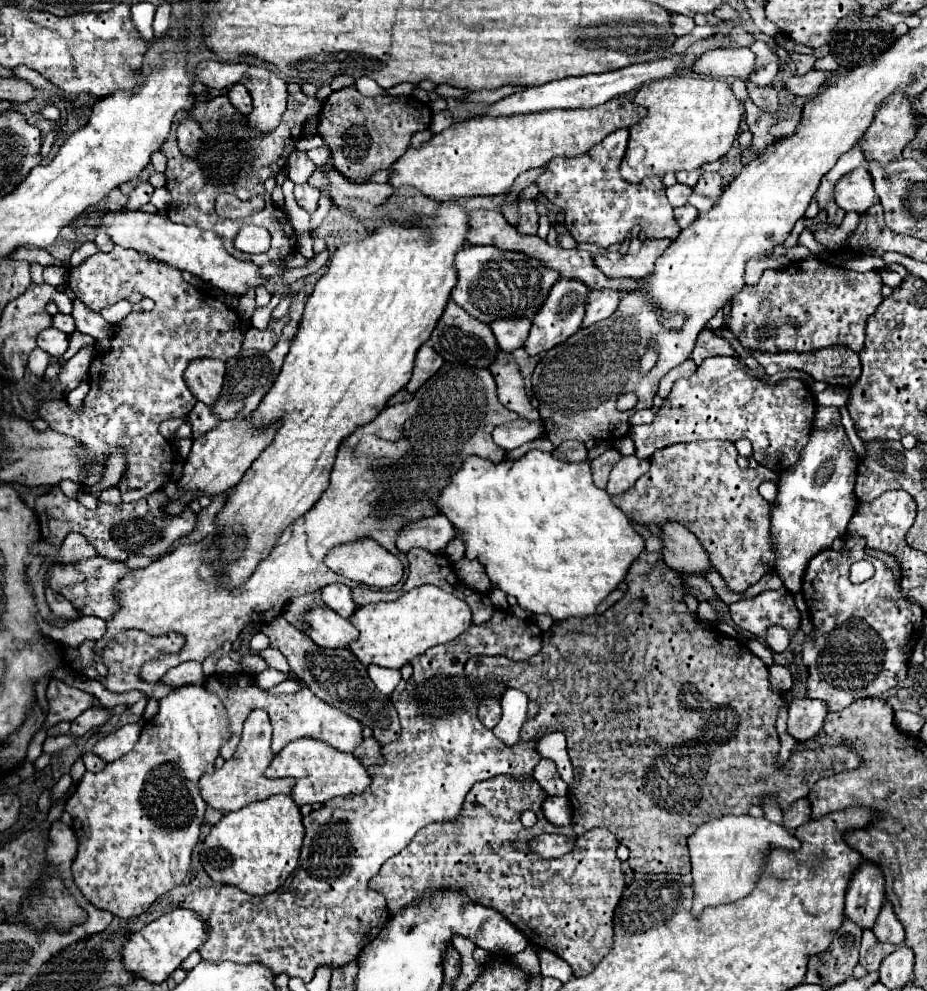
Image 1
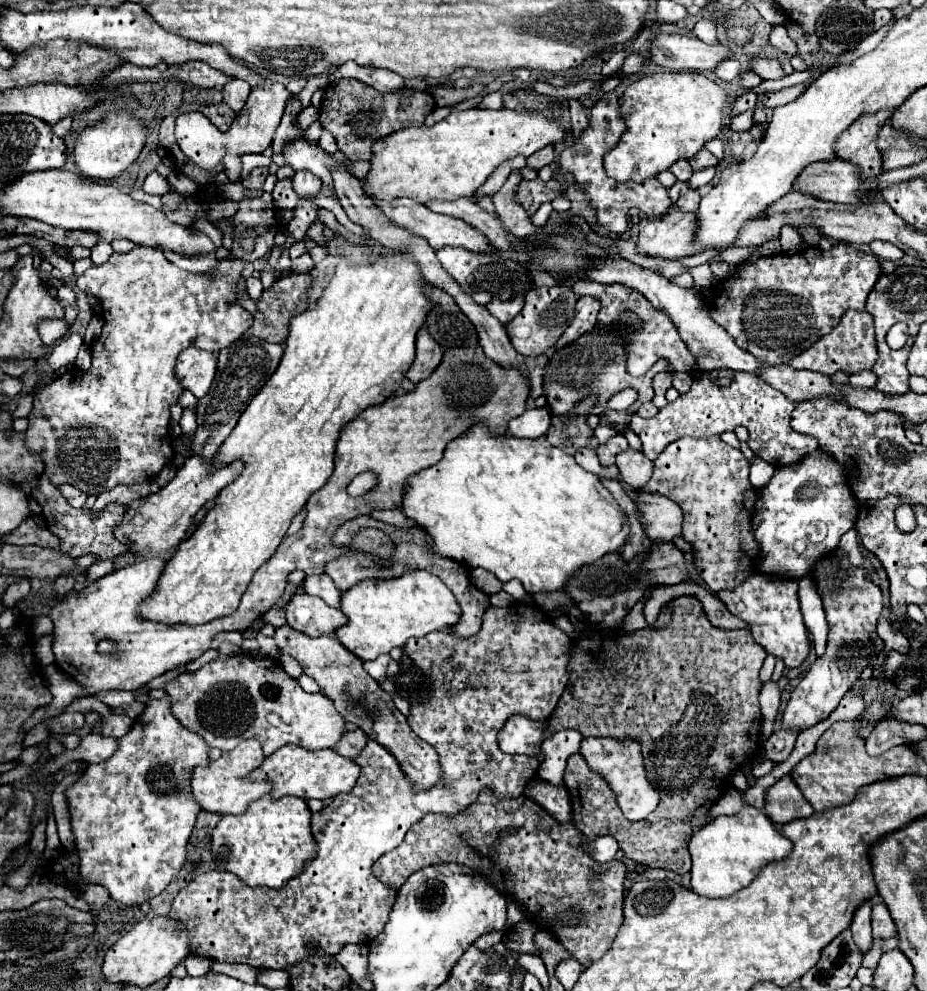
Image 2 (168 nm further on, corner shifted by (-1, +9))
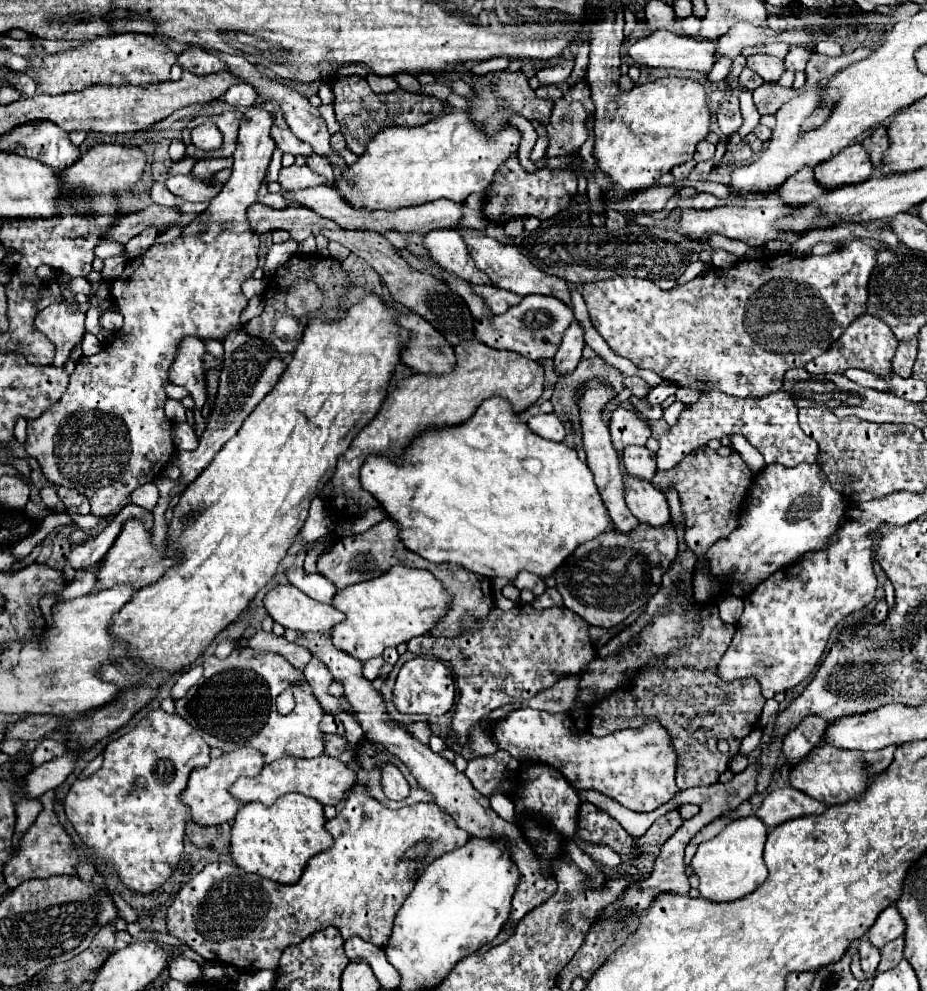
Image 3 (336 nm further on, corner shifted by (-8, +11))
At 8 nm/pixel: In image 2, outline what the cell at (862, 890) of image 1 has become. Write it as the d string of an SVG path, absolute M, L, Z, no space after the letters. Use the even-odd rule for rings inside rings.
M863 903L851 923L851 933L855 939L855 945L861 953L867 953L871 949L873 937L871 937L871 903Z

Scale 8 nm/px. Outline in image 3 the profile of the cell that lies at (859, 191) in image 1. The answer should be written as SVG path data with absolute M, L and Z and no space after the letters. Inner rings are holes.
M810 167L810 169L802 169L794 177L786 179L780 193L788 205L806 205L806 203L818 199L820 195L828 193L828 189L822 187L814 179L814 169Z

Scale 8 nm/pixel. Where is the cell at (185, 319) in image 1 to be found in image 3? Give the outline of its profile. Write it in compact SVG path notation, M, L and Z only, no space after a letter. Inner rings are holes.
M254 105L244 113L238 147L234 151L232 177L228 183L210 201L202 219L186 225L176 241L156 243L144 255L126 263L122 275L110 285L112 303L124 317L122 329L114 333L112 341L106 343L100 353L80 357L62 397L40 417L28 421L28 437L24 443L26 453L38 459L42 473L48 475L52 485L72 487L84 493L92 505L92 515L118 513L126 503L130 503L130 493L136 487L160 477L164 467L172 461L176 449L172 443L172 421L164 415L164 403L168 401L164 387L170 383L168 371L180 341L192 335L202 341L216 339L224 343L230 331L242 331L240 315L246 309L248 299L240 285L252 277L258 265L260 247L258 235L246 221L246 209L256 203L256 193L264 181L272 151L276 149L276 143L270 137L272 125L274 115L260 105Z

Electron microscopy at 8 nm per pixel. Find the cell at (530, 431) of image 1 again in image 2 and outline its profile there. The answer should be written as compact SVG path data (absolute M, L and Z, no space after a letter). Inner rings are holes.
M529 409L521 417L515 417L509 421L509 435L523 437L523 439L539 439L547 435L547 429L551 427L551 415L549 409Z

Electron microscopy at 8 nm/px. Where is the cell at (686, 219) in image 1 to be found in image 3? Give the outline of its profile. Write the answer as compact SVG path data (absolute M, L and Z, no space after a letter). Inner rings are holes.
M698 193L692 197L692 201L694 201L694 209L712 209L714 205L720 203L714 195L708 195L708 193Z

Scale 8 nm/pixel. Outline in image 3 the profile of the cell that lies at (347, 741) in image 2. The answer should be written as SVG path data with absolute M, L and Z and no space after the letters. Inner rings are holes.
M326 735L324 743L326 743L324 753L330 755L330 757L340 757L342 751L346 749L346 745L348 745L348 741L346 741L344 735Z

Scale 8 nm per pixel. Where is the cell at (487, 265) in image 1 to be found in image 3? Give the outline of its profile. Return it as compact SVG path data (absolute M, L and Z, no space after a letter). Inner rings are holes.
M455 228L430 231L424 237L424 245L438 265L456 273L460 279L466 279L472 285L492 285L490 277L474 265L466 243Z

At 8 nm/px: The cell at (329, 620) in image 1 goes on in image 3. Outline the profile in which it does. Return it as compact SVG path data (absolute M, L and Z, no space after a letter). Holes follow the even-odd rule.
M278 585L264 597L264 607L274 621L302 633L328 633L346 617L334 605L318 603L294 585Z

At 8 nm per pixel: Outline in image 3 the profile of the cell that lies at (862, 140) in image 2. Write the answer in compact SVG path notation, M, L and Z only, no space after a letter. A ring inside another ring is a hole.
M854 143L834 155L832 159L824 161L822 165L814 167L814 173L822 185L828 189L834 189L836 185L848 185L848 183L862 183L870 179L872 175L872 161L868 151L862 147L862 143Z

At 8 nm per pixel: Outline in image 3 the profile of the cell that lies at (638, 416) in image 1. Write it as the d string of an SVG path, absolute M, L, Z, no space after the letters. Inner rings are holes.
M630 399L630 401L632 401L632 405L634 405L634 407L636 407L636 409L646 417L646 419L662 419L662 407L660 407L660 405L648 407L644 399L638 399L638 401Z

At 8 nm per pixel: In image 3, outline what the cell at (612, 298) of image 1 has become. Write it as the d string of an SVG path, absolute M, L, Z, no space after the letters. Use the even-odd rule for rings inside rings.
M576 319L564 333L562 345L558 353L554 355L554 369L558 373L570 373L576 369L578 361L582 359L582 349L584 349L584 327Z

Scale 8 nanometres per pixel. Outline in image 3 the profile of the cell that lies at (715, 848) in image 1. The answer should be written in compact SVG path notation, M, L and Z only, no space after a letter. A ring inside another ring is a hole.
M742 817L728 823L716 837L698 845L692 859L692 869L700 877L700 895L710 901L736 901L752 893L768 877L766 865L762 861L762 849L766 841L766 825L756 817Z

